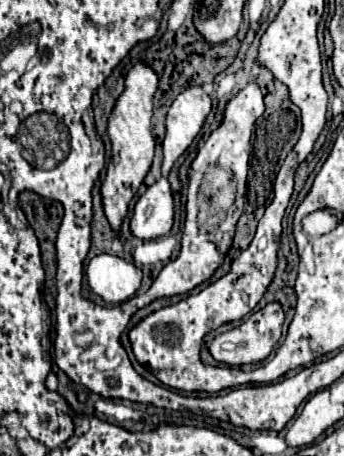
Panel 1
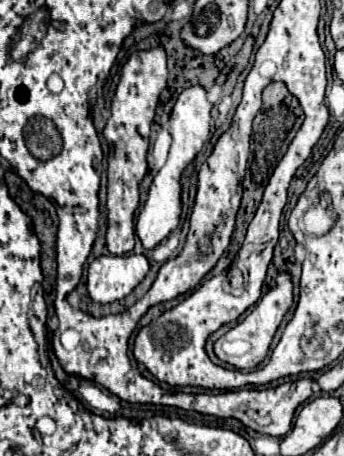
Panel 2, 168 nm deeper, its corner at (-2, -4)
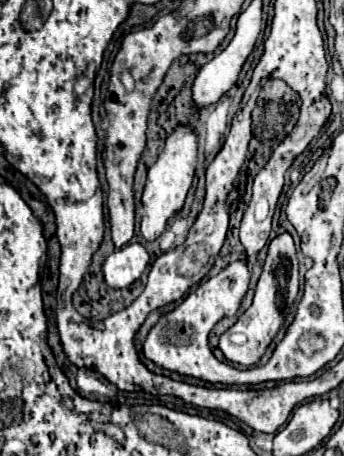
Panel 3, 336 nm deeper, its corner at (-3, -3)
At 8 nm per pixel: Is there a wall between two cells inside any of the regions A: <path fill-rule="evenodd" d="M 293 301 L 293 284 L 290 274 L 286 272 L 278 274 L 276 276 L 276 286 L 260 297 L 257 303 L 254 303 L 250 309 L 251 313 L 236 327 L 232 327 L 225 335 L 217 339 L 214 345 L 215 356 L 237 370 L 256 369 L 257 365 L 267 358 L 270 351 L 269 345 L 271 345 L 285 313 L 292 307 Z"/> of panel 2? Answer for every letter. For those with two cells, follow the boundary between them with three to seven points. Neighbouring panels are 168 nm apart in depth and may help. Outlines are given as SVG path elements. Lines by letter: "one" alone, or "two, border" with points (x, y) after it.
A: one

